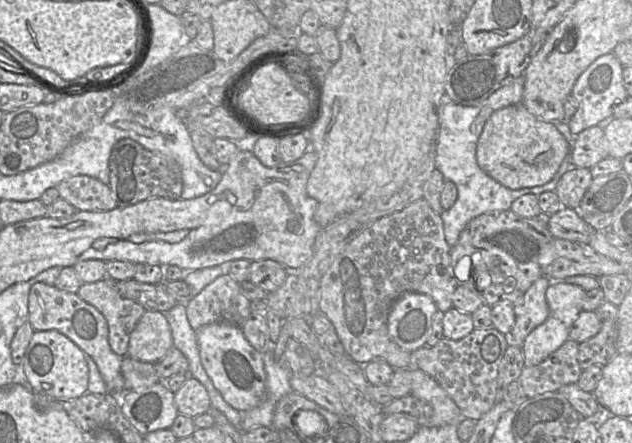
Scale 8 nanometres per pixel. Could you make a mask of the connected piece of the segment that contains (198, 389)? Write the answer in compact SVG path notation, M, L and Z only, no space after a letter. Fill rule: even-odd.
M188 377L174 396L178 412L191 418L207 413L212 408L206 388L193 377Z

